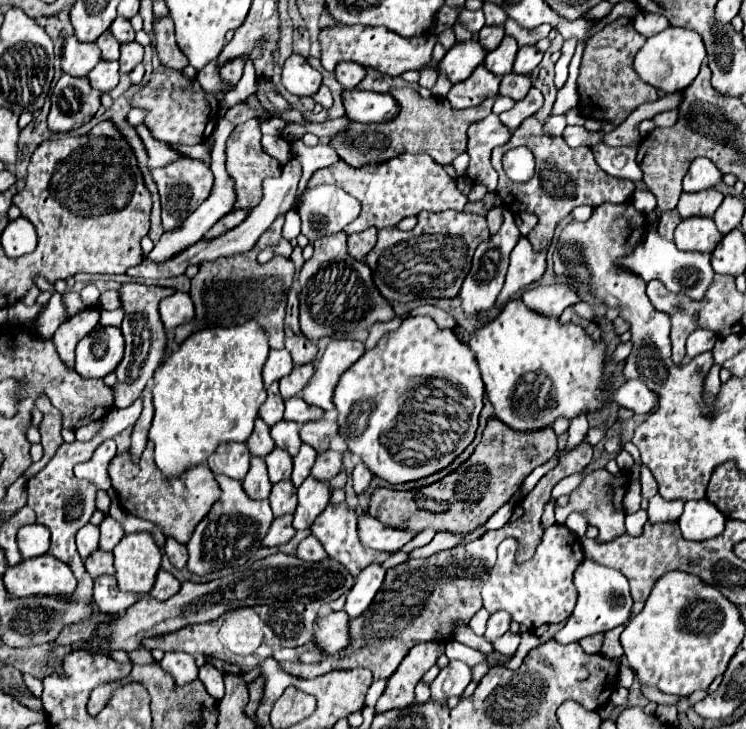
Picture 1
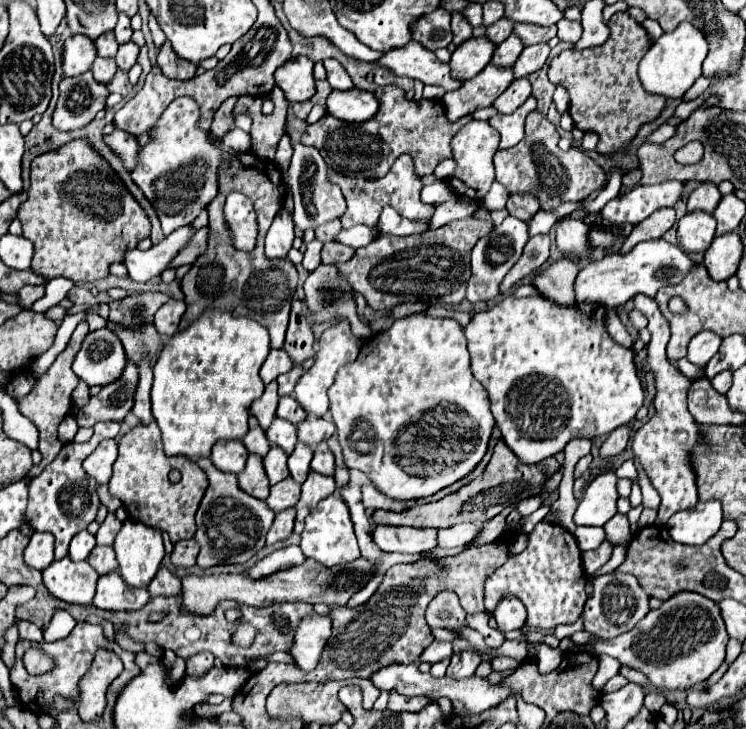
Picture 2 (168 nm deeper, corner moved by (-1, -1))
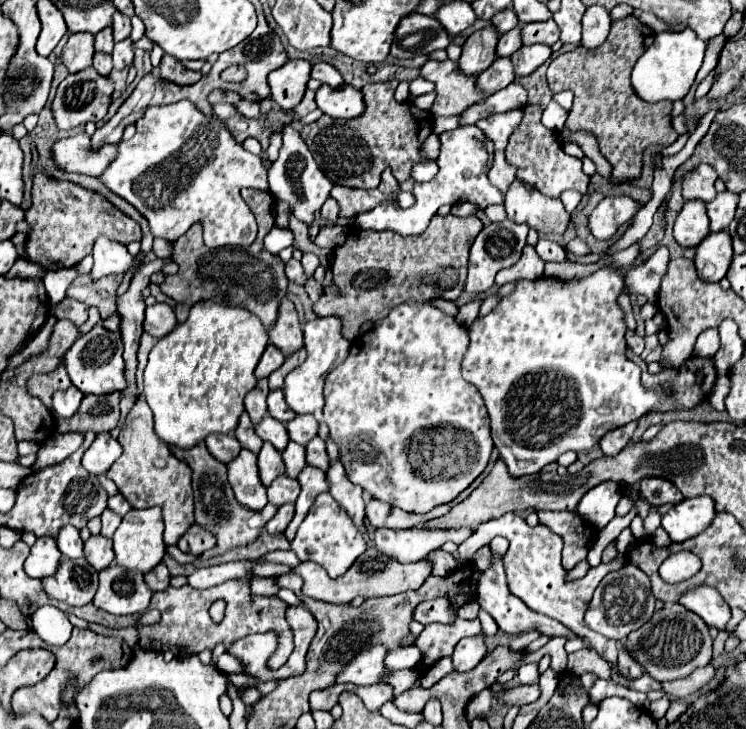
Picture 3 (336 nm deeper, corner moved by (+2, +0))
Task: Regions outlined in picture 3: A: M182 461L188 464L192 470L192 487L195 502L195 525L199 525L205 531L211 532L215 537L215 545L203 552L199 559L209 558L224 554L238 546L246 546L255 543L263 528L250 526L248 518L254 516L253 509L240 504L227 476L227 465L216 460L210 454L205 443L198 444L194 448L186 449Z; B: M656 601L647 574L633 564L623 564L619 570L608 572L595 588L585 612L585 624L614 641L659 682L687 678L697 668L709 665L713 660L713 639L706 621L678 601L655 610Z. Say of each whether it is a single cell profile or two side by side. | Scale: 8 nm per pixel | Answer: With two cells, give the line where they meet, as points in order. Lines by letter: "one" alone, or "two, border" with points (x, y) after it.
A: one
B: two, border (655, 610), (644, 623), (615, 643)

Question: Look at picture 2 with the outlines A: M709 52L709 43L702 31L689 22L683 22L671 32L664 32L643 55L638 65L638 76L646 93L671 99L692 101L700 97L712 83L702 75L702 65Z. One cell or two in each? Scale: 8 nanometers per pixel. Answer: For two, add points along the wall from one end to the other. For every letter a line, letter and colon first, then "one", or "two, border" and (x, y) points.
A: two, border (701, 73), (684, 93), (683, 98)

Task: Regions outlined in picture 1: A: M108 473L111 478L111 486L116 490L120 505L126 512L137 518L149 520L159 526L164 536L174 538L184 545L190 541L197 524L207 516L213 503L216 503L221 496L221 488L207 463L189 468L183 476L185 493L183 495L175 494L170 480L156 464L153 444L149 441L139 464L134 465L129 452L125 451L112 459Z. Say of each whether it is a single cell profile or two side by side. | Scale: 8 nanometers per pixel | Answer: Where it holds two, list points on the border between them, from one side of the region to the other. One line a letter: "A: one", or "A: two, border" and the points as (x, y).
A: one

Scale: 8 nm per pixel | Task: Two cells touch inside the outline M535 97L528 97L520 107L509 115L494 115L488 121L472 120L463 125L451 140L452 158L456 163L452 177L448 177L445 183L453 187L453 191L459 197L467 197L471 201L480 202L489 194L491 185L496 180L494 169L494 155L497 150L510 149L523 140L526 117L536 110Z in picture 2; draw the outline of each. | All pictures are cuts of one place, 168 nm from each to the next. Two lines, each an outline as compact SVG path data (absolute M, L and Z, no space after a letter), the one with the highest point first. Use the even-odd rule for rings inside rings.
M528 97L520 107L509 115L494 115L489 119L489 125L499 132L499 150L510 149L523 140L526 117L536 110L537 101L535 97Z
M472 120L463 125L451 140L452 158L456 163L452 177L445 183L453 187L459 197L467 197L471 201L480 202L489 194L491 185L496 180L494 169L494 155L499 150L500 136L497 130L489 125L488 121Z

